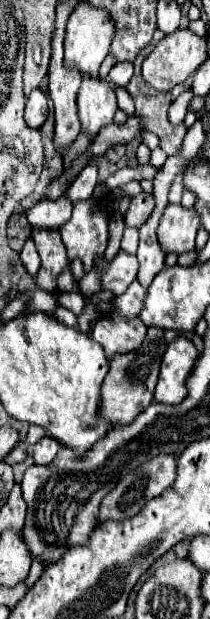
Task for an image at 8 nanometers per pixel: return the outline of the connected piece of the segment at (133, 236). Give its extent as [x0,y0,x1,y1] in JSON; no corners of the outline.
[121,228,139,252]

